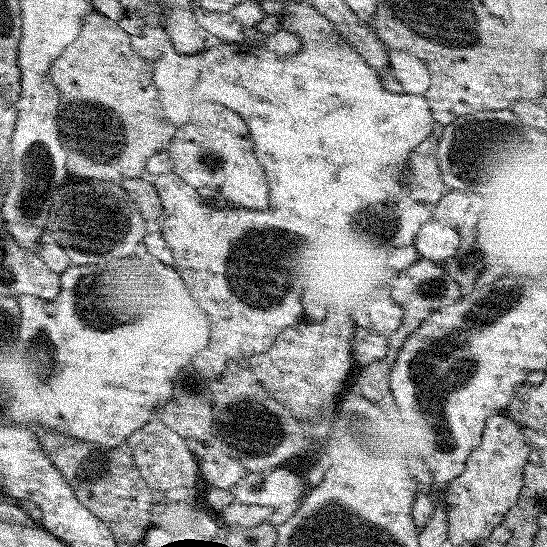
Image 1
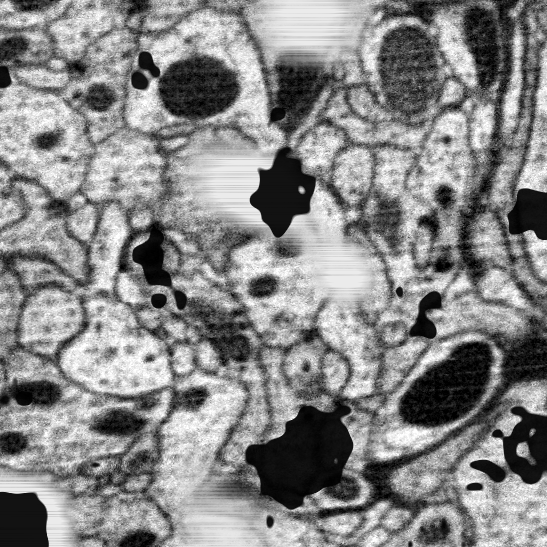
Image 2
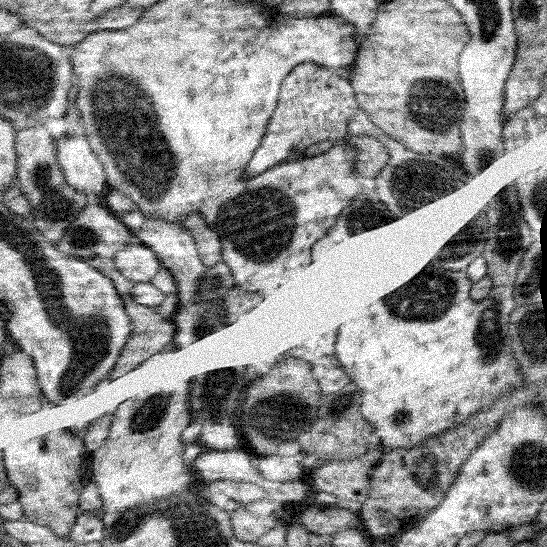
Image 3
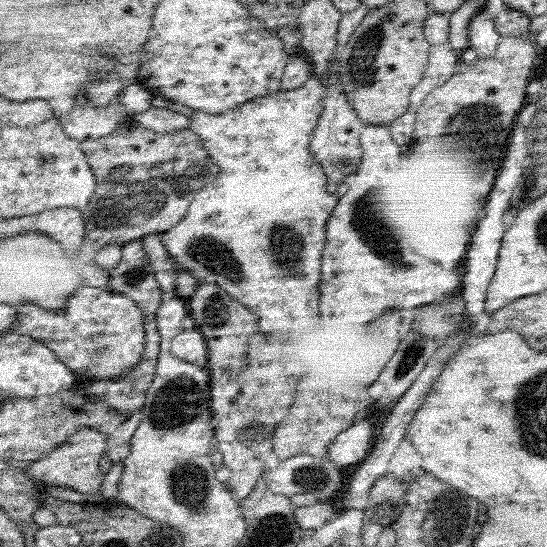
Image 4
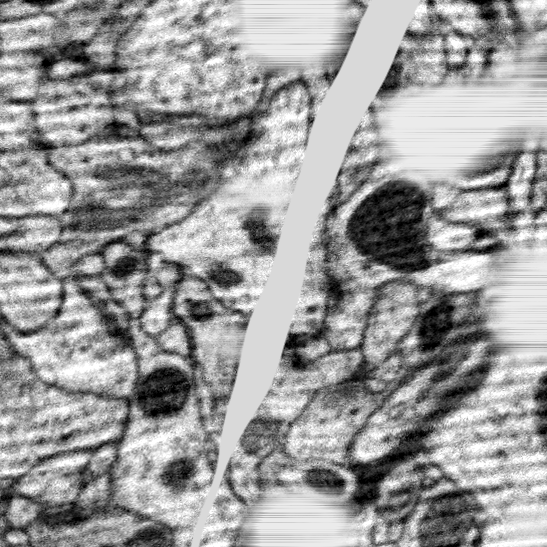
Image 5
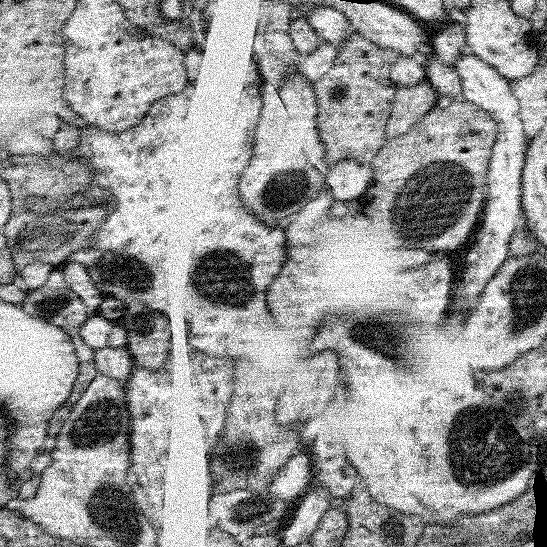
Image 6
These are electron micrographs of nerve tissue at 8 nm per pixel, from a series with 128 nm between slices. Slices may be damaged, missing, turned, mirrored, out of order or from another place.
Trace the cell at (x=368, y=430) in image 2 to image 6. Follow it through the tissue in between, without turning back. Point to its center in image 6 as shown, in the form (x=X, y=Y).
(x=252, y=451)

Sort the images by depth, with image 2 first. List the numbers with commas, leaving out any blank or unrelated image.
2, 5, 4, 6, 1, 3

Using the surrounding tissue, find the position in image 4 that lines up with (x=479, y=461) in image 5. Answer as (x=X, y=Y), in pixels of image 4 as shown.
(x=472, y=469)

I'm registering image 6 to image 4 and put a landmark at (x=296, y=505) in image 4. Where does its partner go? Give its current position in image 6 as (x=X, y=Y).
(x=253, y=539)

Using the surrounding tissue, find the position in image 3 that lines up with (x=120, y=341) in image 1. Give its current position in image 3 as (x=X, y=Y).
(x=418, y=344)

